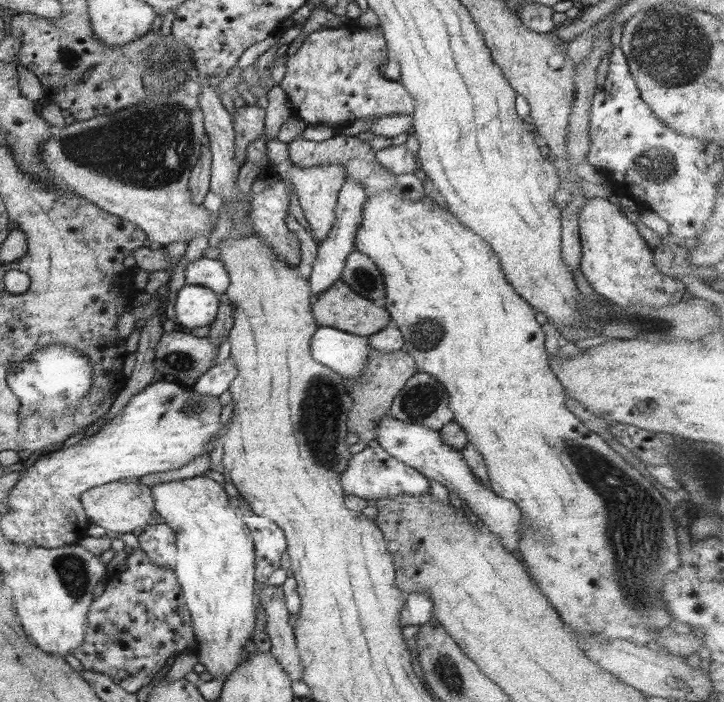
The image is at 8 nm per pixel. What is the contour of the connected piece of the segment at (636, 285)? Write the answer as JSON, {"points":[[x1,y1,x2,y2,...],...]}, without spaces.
{"points":[[595,197,584,201,578,213,581,240,582,276,601,297,618,306,648,305,662,307,678,303,688,294,680,279,661,274,654,262,654,252,642,238,637,226,620,211,615,199]]}

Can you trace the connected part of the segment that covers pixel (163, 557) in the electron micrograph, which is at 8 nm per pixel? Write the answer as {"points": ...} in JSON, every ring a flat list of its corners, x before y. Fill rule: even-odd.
{"points":[[168,524,147,525,140,534,140,548,148,554,148,558,162,568,173,569,176,566,176,538]]}

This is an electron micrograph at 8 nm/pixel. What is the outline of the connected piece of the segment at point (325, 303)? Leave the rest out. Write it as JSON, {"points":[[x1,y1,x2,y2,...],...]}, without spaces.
{"points":[[341,278,333,285,330,285,328,289,316,295,316,298,312,298,311,308,319,327,332,326,340,331,362,337,369,337,378,331,382,331,392,321,391,315,382,306,382,303,377,304,372,300,368,300,368,298,362,298]]}

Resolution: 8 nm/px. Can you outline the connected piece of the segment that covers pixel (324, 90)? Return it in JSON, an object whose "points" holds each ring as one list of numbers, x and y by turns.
{"points":[[359,26,354,32,346,27,322,27,316,32,310,32,298,52,287,58,286,72,279,84,288,96,294,114,308,125,330,127,349,124,360,118,411,116,416,108,416,100,399,80,386,78,382,74,382,65,390,58,382,31,380,26,369,31]]}

